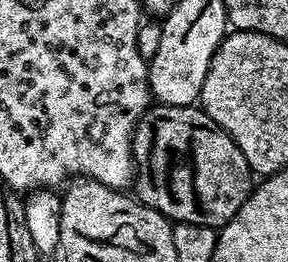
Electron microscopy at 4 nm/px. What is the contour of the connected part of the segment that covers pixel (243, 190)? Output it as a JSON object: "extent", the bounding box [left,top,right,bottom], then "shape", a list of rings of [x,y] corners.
{"extent":[132,104,252,231],"shape":[[[155,104],[153,107],[147,108],[143,118],[139,121],[134,129],[132,138],[132,153],[136,158],[136,172],[132,178],[132,193],[137,200],[143,205],[152,207],[156,211],[160,211],[165,217],[169,217],[171,222],[181,223],[183,225],[206,225],[209,229],[218,231],[223,225],[230,222],[233,217],[238,214],[240,207],[249,199],[252,192],[252,181],[250,185],[250,177],[252,178],[252,170],[248,159],[244,159],[244,155],[240,151],[240,147],[236,147],[236,143],[229,137],[223,129],[217,125],[197,104],[192,105],[160,105]]]}

